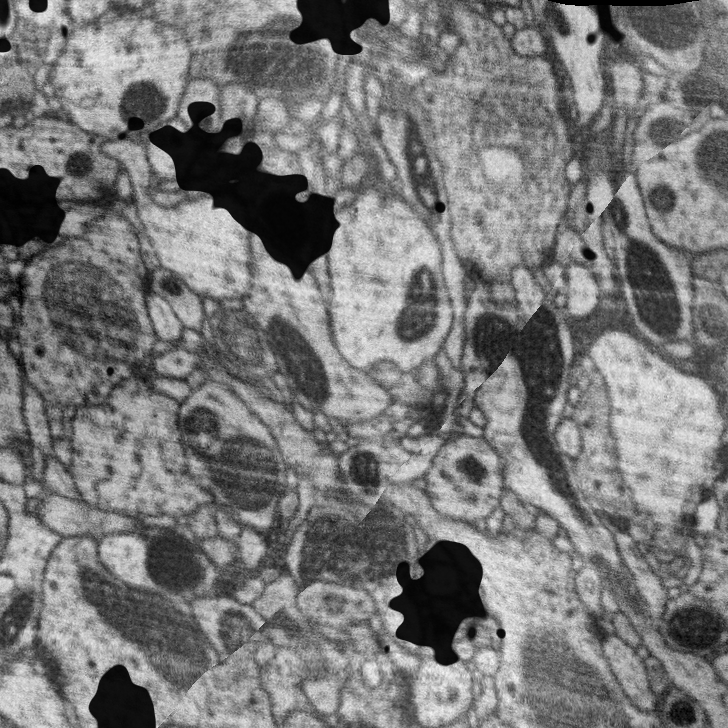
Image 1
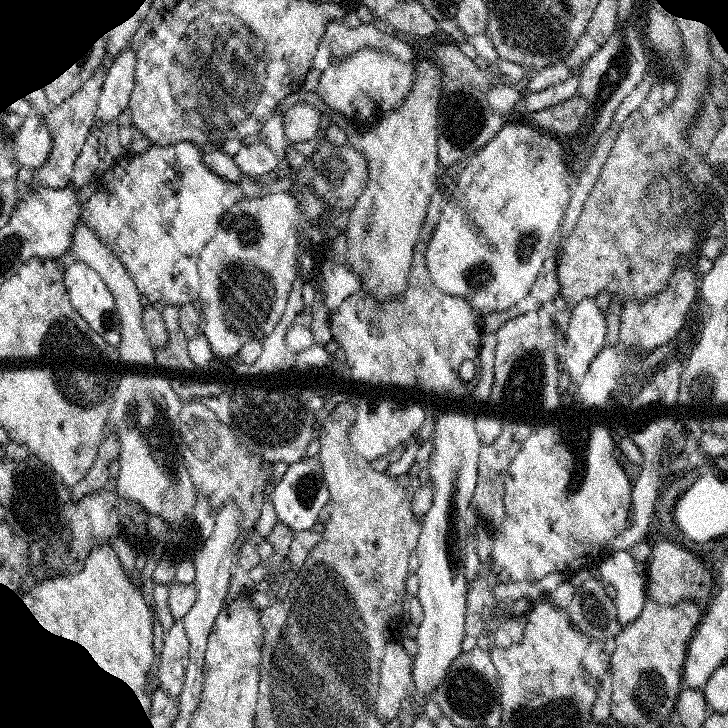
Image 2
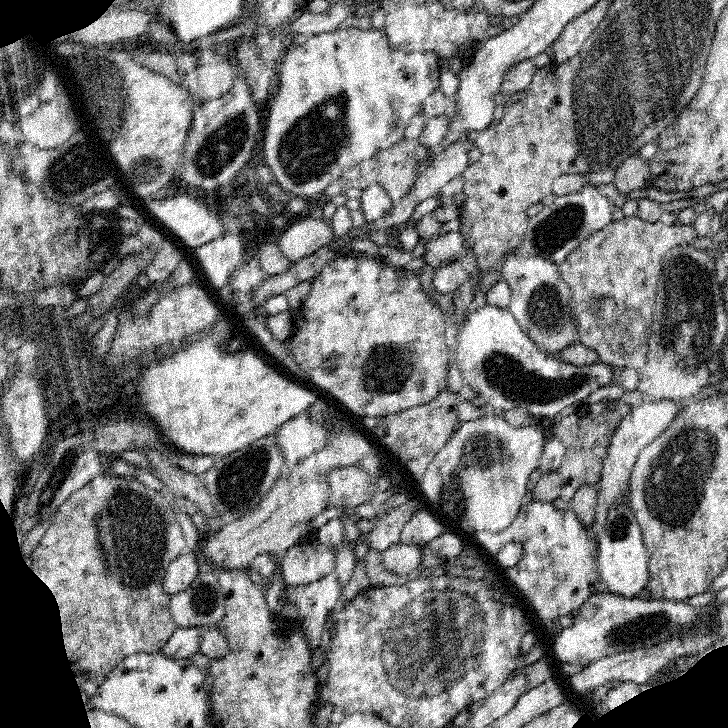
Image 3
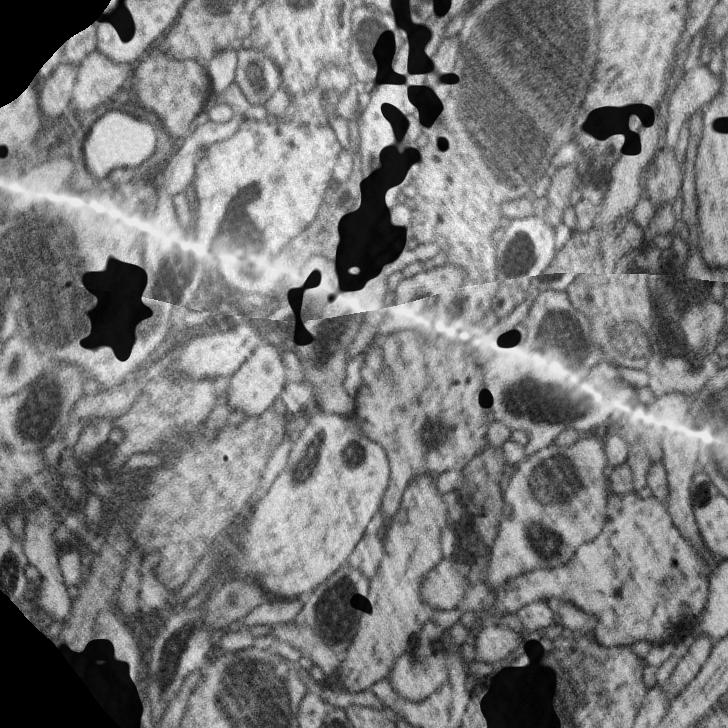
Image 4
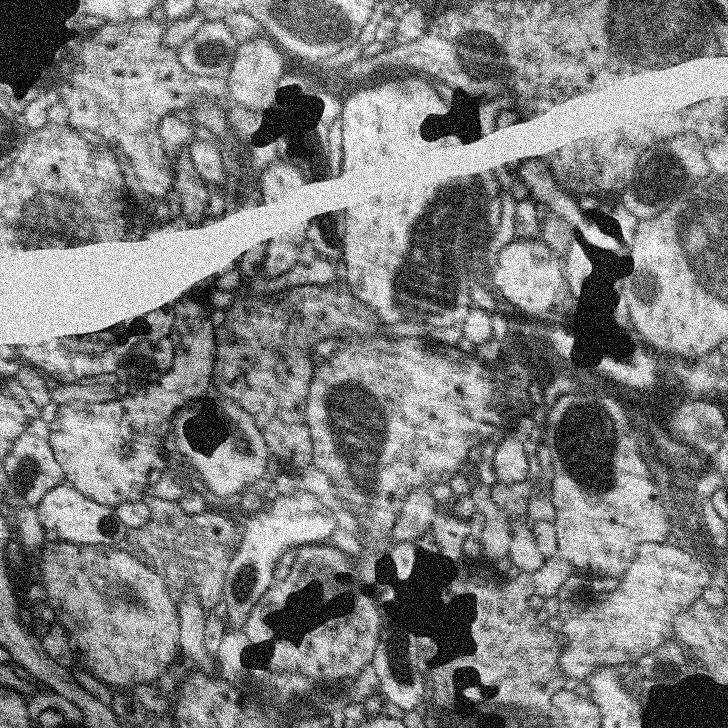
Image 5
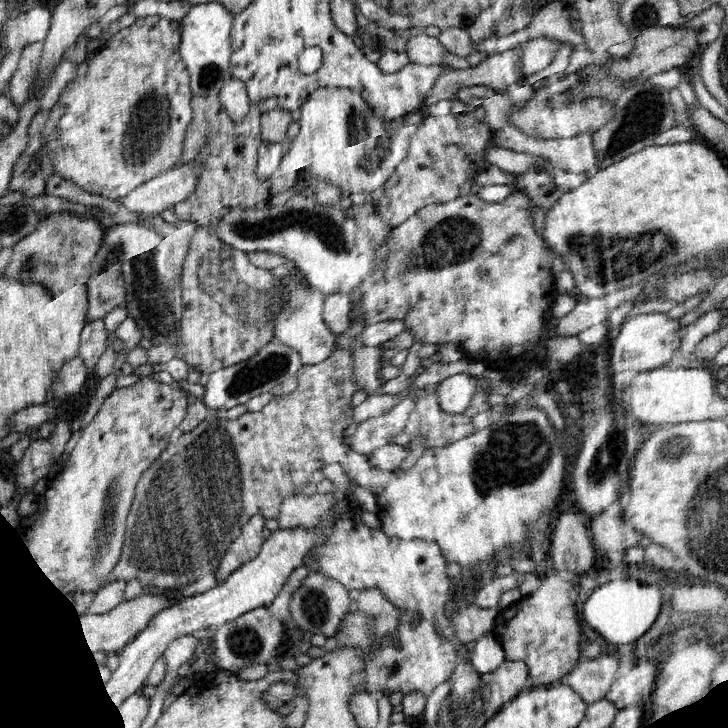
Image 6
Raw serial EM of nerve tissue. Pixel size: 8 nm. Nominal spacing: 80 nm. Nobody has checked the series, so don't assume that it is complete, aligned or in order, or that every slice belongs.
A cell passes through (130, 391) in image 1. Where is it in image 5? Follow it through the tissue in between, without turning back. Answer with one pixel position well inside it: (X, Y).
(88, 435)

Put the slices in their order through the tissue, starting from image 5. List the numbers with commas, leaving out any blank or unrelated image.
5, 6, 3, 4, 2, 1

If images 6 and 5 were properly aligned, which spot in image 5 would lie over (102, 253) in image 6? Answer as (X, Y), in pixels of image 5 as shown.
(230, 685)

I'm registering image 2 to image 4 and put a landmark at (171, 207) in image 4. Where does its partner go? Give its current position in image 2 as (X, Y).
(647, 453)

